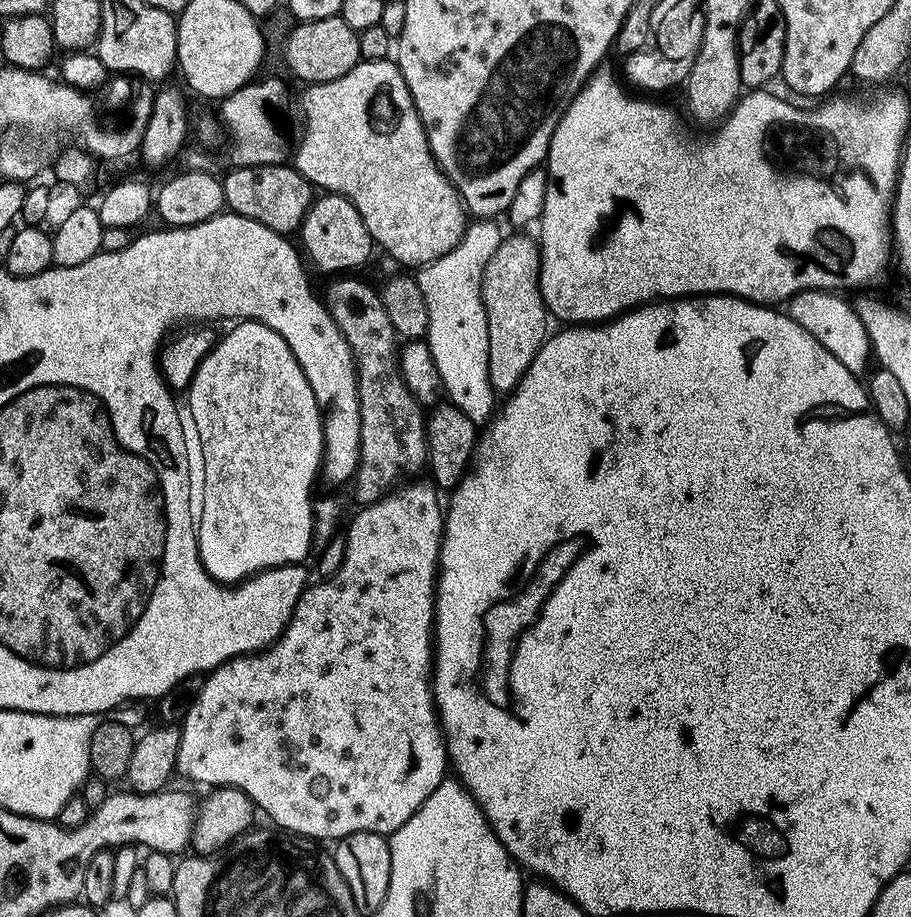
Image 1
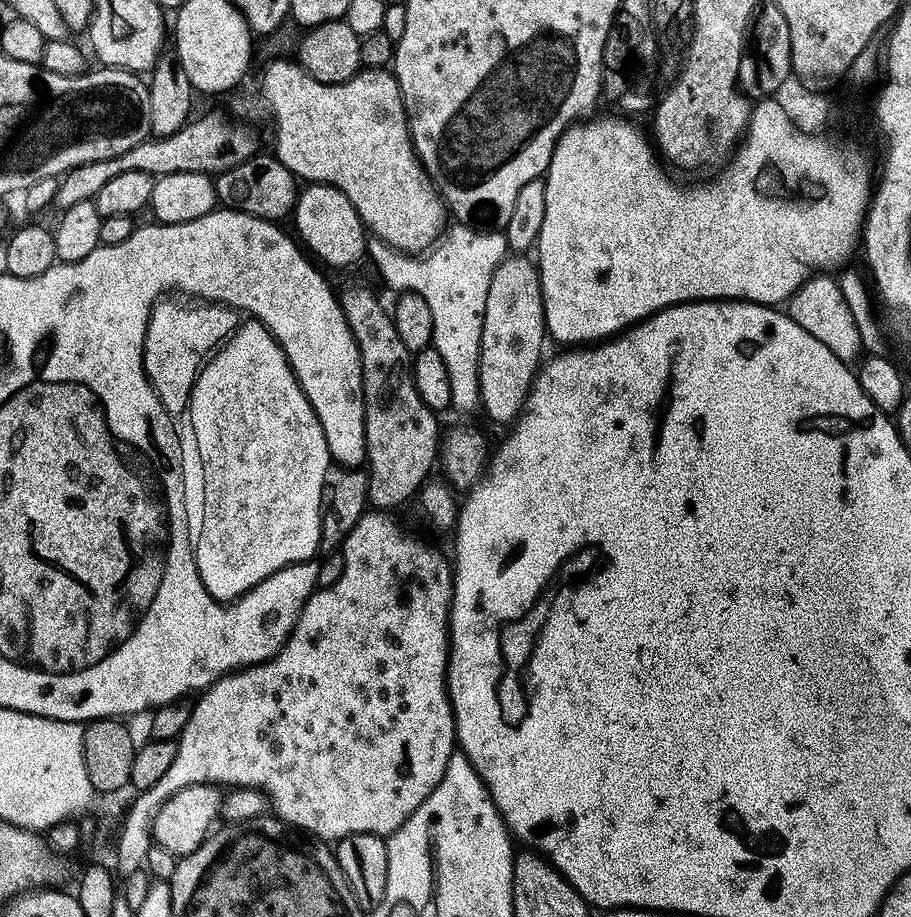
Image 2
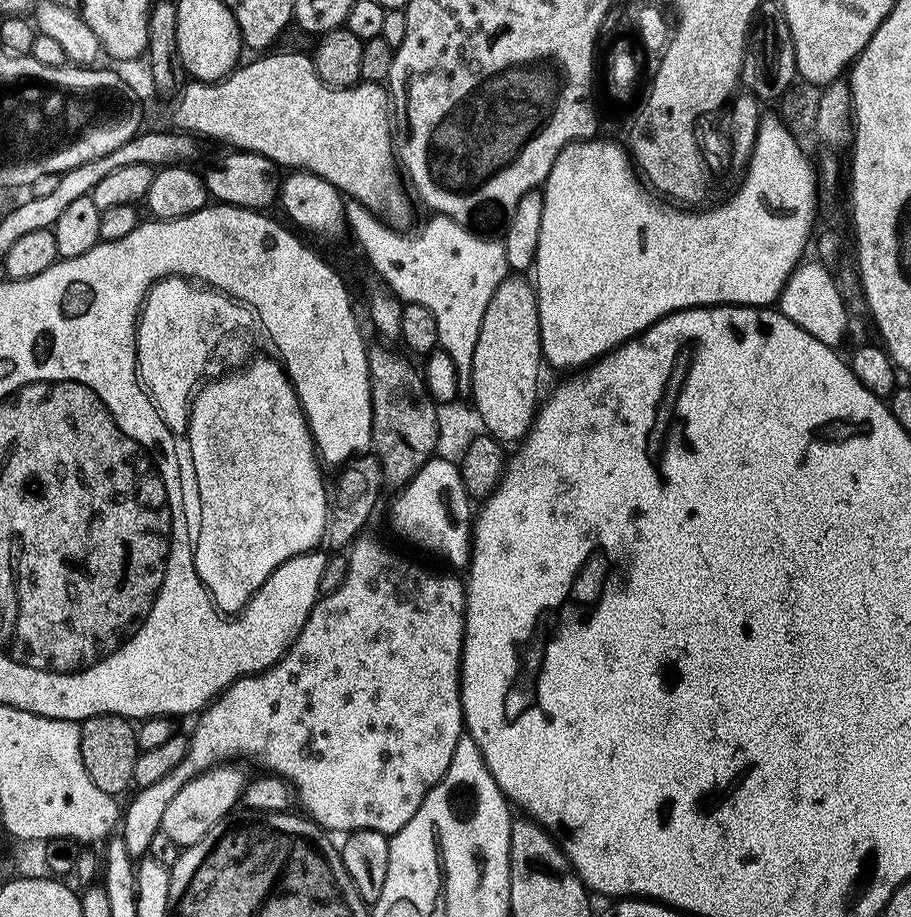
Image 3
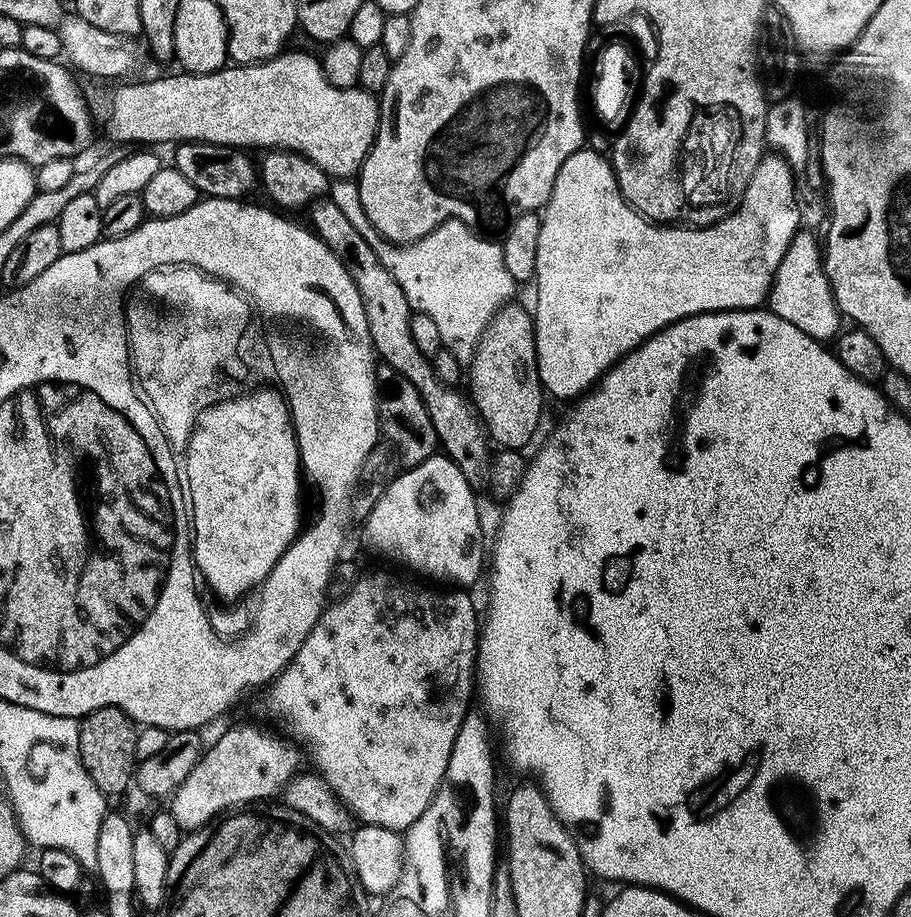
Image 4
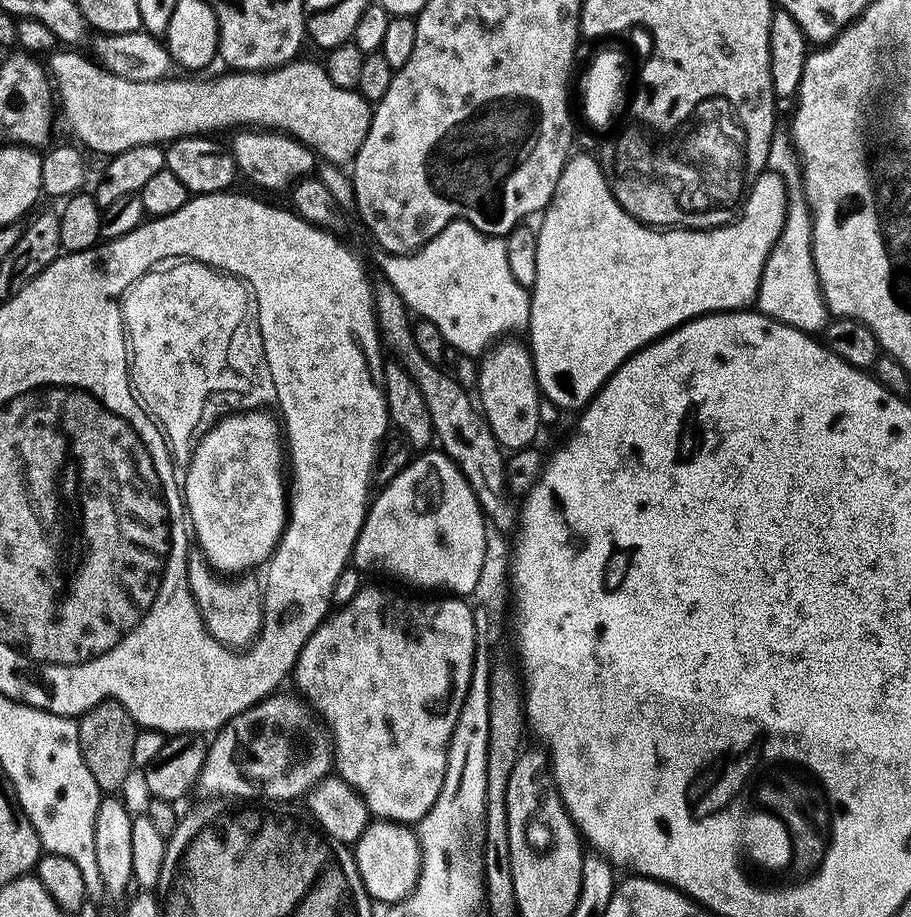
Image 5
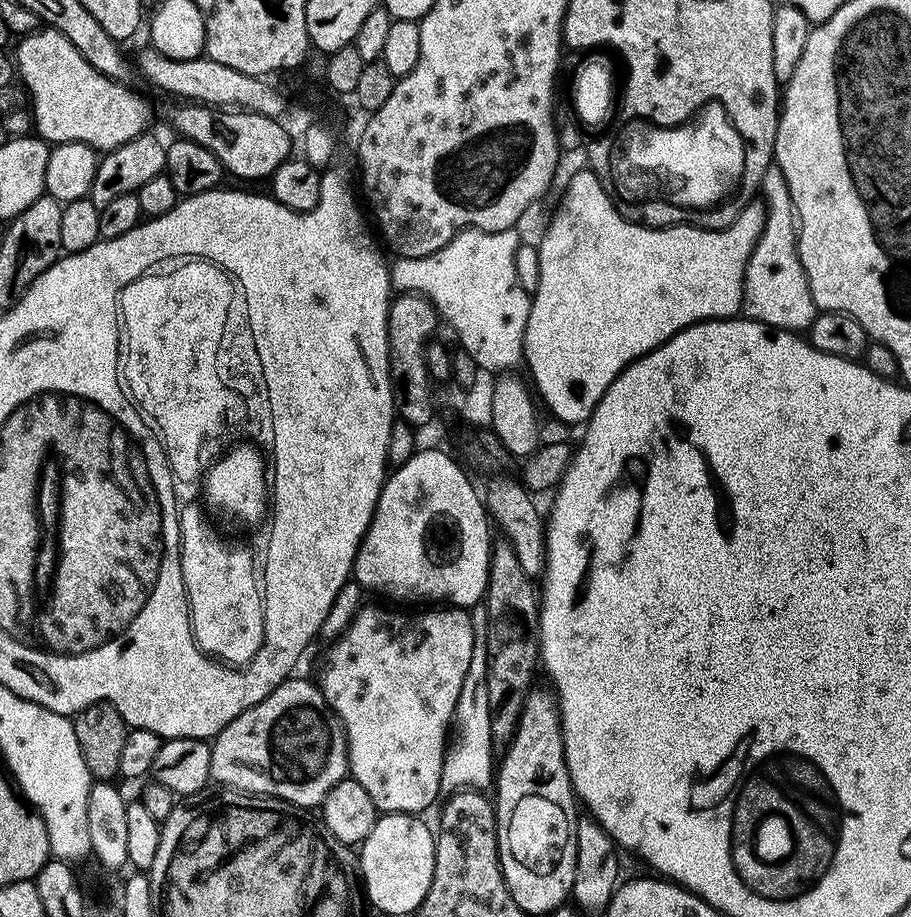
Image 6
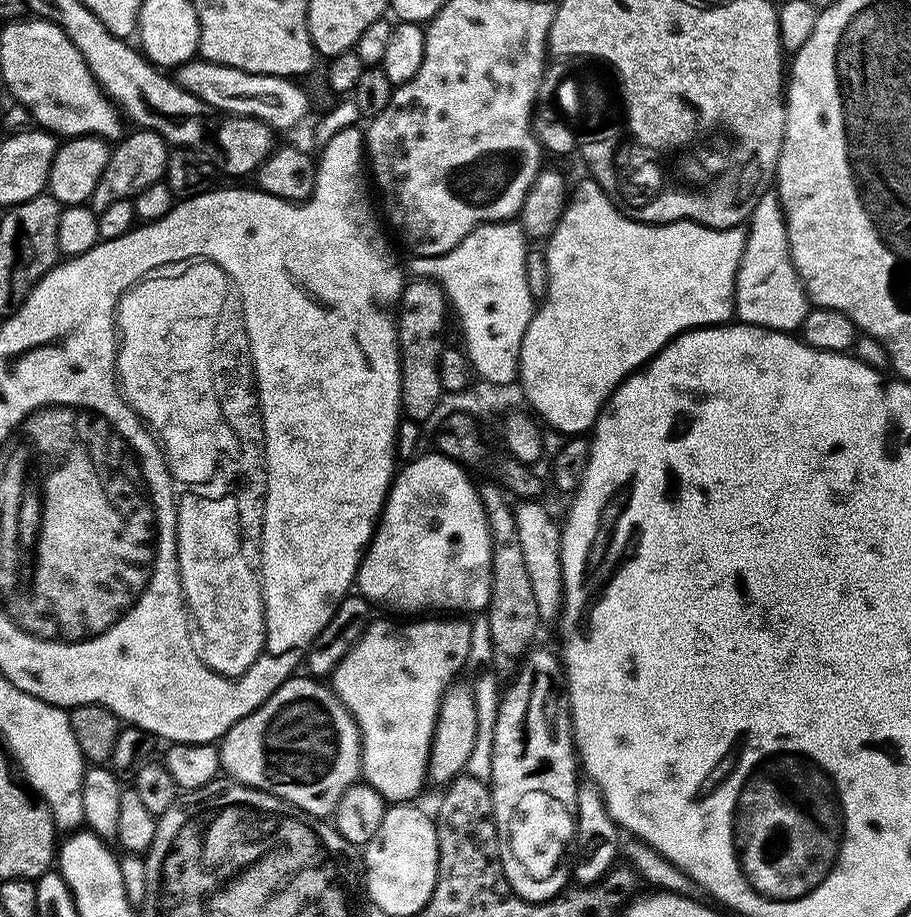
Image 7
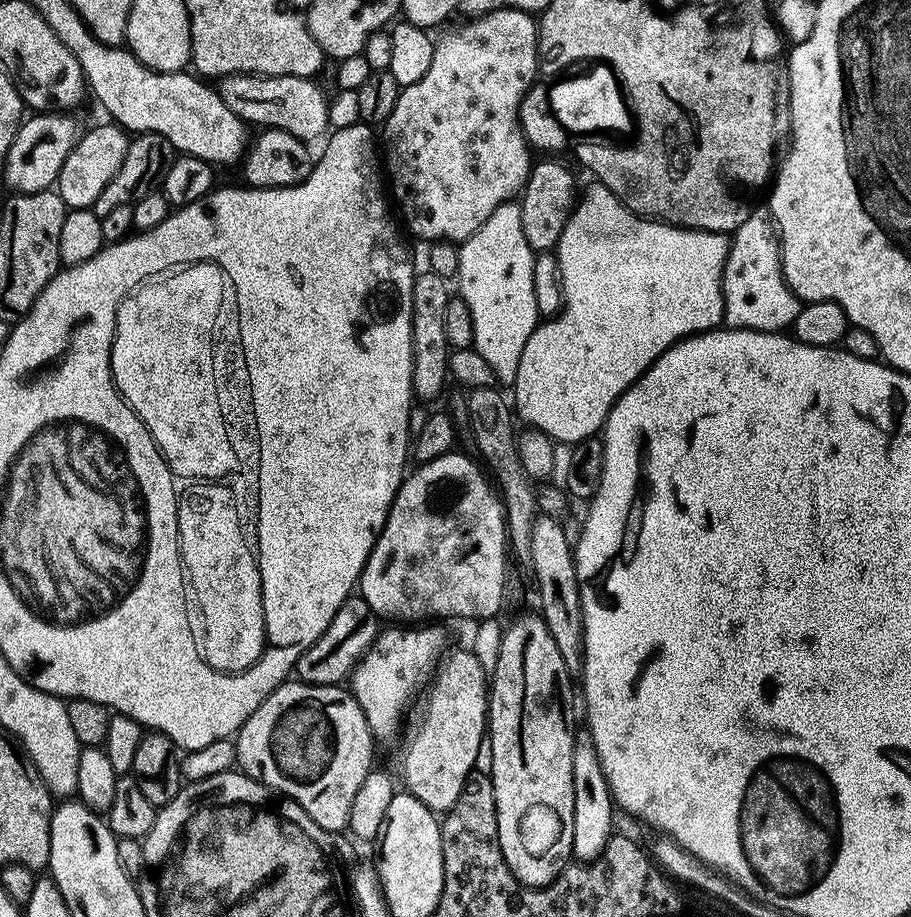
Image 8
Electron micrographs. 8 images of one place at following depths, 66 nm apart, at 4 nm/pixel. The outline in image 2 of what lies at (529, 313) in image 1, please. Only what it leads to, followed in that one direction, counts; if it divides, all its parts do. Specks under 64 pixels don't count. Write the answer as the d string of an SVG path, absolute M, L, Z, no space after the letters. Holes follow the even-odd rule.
M524 254L509 255L494 270L494 278L490 278L490 294L486 294L486 310L482 318L482 346L480 347L480 365L478 366L478 386L480 387L480 407L483 415L488 415L496 424L511 425L516 417L520 415L520 410L524 406L524 400L528 397L528 391L532 385L532 379L542 367L540 355L544 352L544 340L546 341L546 329L544 326L544 299L542 298L542 286L540 285L540 269L535 263L528 261L529 257Z

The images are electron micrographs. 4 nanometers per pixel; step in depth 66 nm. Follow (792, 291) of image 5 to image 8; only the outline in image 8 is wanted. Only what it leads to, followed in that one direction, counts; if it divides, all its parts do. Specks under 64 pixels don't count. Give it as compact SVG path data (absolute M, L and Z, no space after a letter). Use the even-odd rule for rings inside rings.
M754 210L742 226L738 226L728 245L728 257L724 263L724 319L729 328L753 328L756 332L780 332L791 329L802 302L784 281L780 265L780 245L774 221L767 211Z

